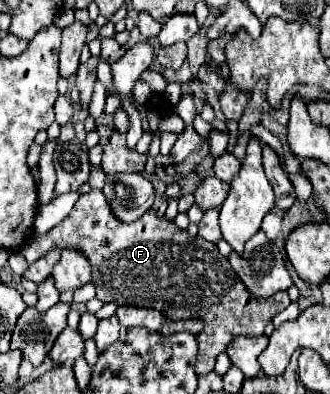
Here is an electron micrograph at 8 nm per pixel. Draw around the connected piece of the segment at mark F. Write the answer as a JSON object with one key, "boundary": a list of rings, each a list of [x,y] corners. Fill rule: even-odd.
{"boundary":[[[91,189],[77,199],[73,211],[57,227],[41,237],[31,237],[21,253],[27,263],[35,263],[51,247],[75,247],[91,261],[97,299],[103,303],[115,301],[117,305],[153,307],[165,313],[169,319],[201,319],[205,323],[205,331],[197,335],[197,373],[209,373],[213,371],[215,357],[227,349],[235,335],[261,335],[265,325],[279,311],[283,311],[291,299],[287,291],[271,295],[269,299],[249,295],[227,257],[219,253],[215,243],[209,243],[197,235],[193,239],[185,239],[187,245],[181,243],[177,247],[175,237],[181,235],[183,229],[179,229],[167,217],[159,217],[155,209],[149,209],[133,223],[113,219],[113,211],[109,211],[103,191]],[[175,249],[179,251],[177,255]]]}

